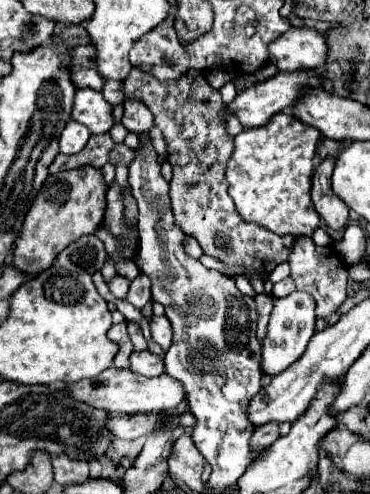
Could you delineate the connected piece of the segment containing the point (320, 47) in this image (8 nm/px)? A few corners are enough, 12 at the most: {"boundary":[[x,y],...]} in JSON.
{"boundary":[[291,28],[269,46],[279,70],[321,68],[329,46],[315,28]]}

